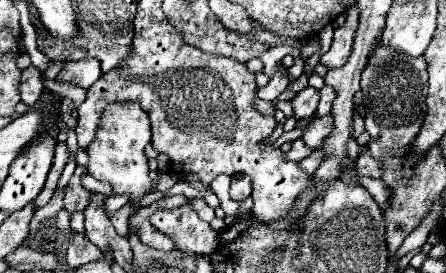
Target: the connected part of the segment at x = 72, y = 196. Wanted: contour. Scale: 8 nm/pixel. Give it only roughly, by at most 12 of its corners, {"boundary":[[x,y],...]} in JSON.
{"boundary":[[77,166],[65,194],[65,210],[69,214],[83,212],[89,190],[81,184],[87,168]]}

